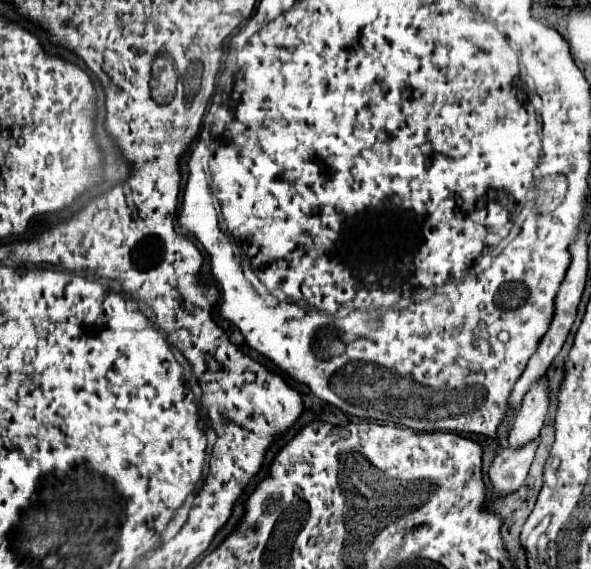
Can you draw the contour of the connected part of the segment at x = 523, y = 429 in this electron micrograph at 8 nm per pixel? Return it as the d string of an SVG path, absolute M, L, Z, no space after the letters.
M542 376L540 384L536 384L536 388L530 388L522 400L522 406L514 418L514 426L508 436L510 446L514 448L522 446L538 436L548 414L548 404L550 404L550 380Z

